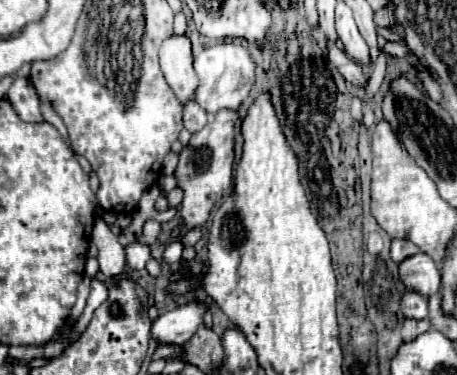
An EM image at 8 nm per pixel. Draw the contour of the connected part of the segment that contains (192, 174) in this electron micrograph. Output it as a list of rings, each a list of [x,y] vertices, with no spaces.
[[[220,110],[212,116],[212,120],[196,132],[188,146],[180,152],[180,164],[176,168],[178,186],[184,190],[184,200],[180,204],[180,214],[184,218],[186,228],[204,226],[210,218],[216,202],[222,200],[232,188],[232,166],[234,166],[234,138],[236,126],[240,124],[240,114],[236,110]]]

